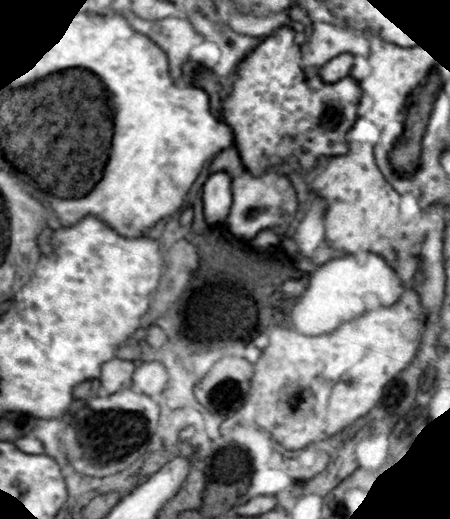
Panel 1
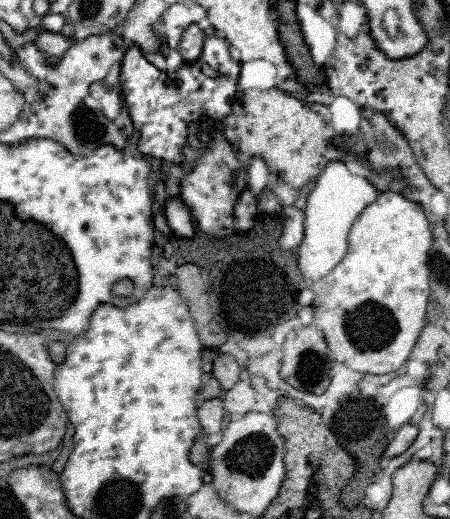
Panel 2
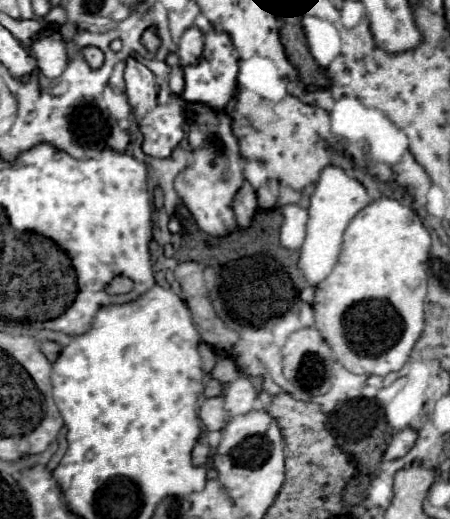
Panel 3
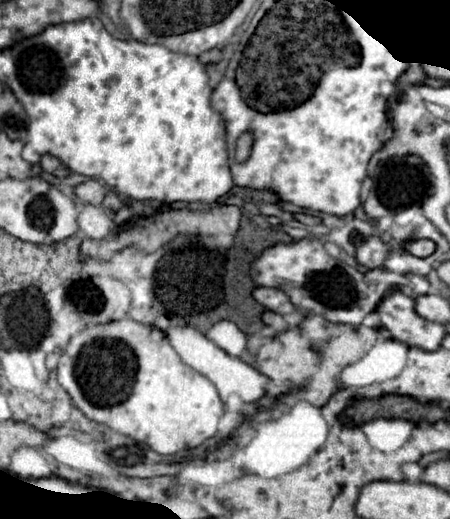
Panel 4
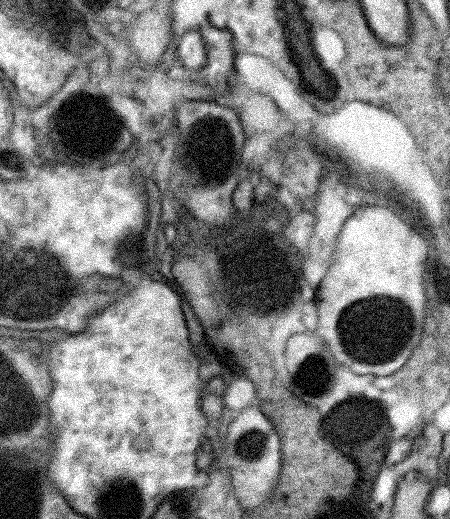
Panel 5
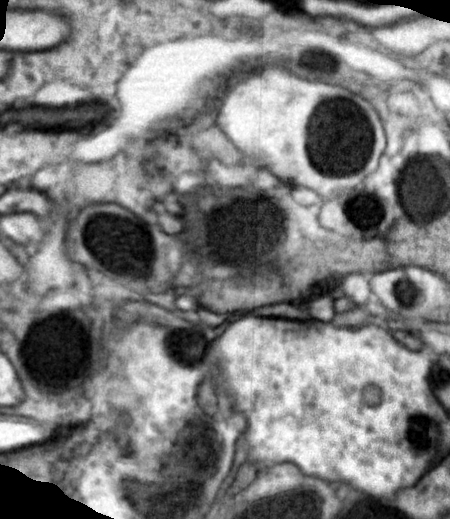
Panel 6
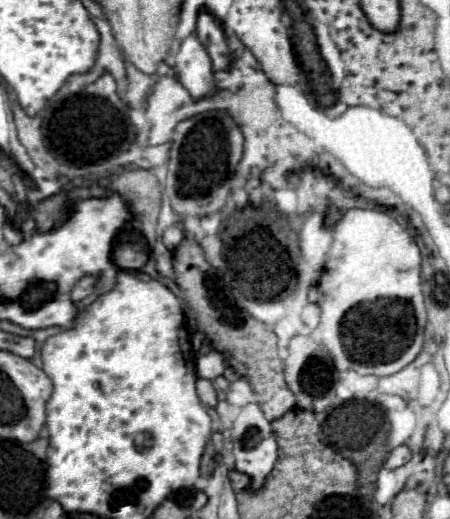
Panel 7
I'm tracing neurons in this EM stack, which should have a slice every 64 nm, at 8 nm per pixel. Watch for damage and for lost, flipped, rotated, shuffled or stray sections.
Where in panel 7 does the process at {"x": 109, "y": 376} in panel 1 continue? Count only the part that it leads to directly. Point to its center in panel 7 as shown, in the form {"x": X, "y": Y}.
{"x": 207, "y": 394}

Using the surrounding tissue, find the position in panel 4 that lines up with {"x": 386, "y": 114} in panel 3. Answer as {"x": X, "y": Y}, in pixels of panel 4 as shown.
{"x": 299, "y": 464}

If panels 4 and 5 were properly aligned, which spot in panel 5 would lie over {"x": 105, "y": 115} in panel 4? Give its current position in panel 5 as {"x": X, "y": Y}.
{"x": 136, "y": 425}

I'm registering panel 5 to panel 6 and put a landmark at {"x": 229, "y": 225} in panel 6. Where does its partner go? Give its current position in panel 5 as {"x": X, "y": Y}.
{"x": 259, "y": 252}

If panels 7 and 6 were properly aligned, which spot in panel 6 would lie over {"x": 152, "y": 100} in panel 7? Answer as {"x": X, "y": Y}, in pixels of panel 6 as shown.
{"x": 51, "y": 279}

